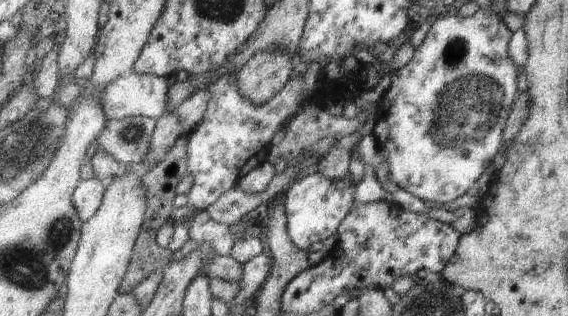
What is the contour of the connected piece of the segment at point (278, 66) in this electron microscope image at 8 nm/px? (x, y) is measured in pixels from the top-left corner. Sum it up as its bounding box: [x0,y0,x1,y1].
[236,52,299,106]

